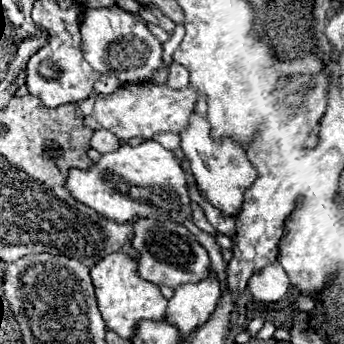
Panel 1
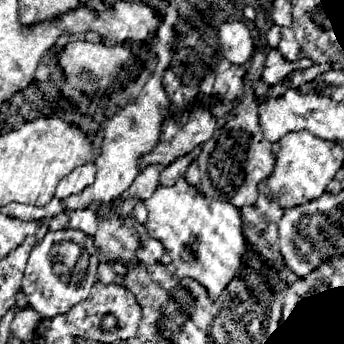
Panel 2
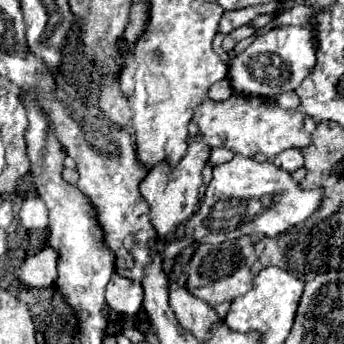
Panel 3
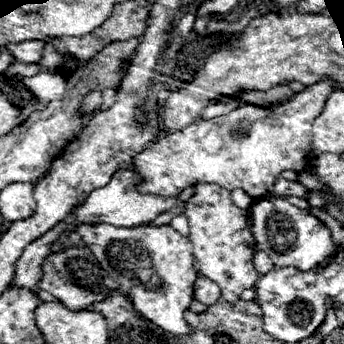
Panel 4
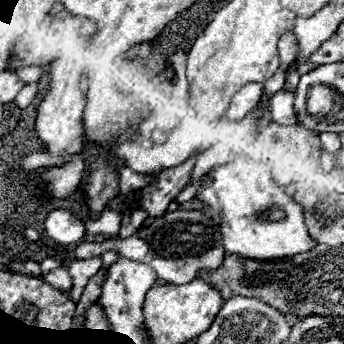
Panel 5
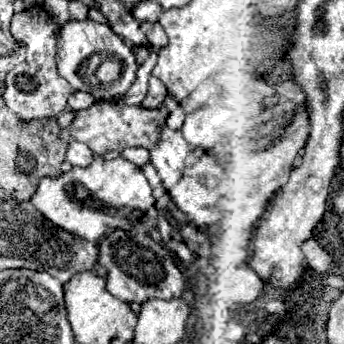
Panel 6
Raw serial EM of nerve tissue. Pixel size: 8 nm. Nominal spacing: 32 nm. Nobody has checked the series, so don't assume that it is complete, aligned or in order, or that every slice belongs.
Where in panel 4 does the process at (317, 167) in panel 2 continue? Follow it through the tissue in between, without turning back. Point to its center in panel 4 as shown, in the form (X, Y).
(70, 336)

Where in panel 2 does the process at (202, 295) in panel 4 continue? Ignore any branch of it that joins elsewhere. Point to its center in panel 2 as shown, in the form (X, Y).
(150, 250)

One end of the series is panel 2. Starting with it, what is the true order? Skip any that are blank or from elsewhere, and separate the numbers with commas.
2, 5, 6, 1, 3, 4

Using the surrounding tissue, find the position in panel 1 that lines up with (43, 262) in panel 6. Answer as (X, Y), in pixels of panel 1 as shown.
(71, 248)

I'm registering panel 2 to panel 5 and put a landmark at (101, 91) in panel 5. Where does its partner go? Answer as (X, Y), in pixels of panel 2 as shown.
(98, 58)

